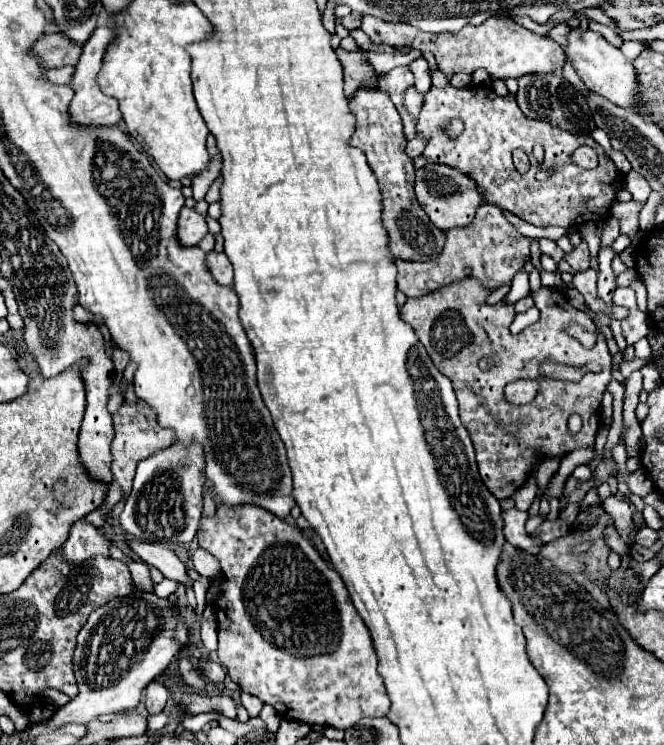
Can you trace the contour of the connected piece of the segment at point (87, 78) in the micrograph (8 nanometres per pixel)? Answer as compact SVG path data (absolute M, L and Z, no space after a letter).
M107 15L105 25L99 25L93 35L91 41L87 41L83 45L83 53L79 57L79 63L75 65L75 73L71 79L71 89L75 91L75 97L69 105L69 113L71 113L71 123L73 125L83 125L83 127L107 127L107 125L117 125L121 121L121 111L119 111L119 103L113 97L107 97L101 93L99 85L97 85L97 73L101 71L103 65L103 55L107 45L113 39L113 17L115 15Z

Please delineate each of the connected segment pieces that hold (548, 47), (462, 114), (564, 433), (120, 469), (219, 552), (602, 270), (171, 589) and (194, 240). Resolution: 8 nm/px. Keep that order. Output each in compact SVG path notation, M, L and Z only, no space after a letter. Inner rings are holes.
M365 17L361 29L371 37L373 43L391 47L413 47L419 51L431 51L437 59L439 71L447 77L453 73L473 73L485 69L494 79L518 79L523 75L547 74L561 69L567 61L559 43L547 35L537 35L529 29L519 27L509 17L489 17L483 25L465 25L459 33L425 33L407 23L387 23L375 17Z
M431 87L431 91L425 95L425 103L417 121L417 133L427 137L427 147L423 151L427 159L467 173L477 185L485 189L491 203L501 205L535 227L571 227L587 221L605 221L611 213L617 193L623 189L625 175L615 167L615 163L605 155L603 147L595 139L551 127L547 121L527 119L515 101L515 95L501 97L489 87ZM453 117L459 117L465 123L465 131L457 139L449 139L441 129L441 123ZM535 143L545 147L543 163L539 163L531 153ZM579 145L591 145L597 151L599 165L595 169L581 169L571 161L571 155ZM517 147L523 147L531 159L531 169L523 175L511 161L511 153ZM549 167L553 169L553 175L543 183L537 181L537 169Z
M463 279L459 285L447 285L447 289L437 289L427 297L407 299L407 303L401 307L401 319L415 329L435 367L439 367L439 371L453 381L459 401L459 415L465 429L471 433L481 479L501 501L513 497L515 491L525 483L529 471L537 463L533 453L541 451L545 459L551 459L563 457L579 447L593 447L601 421L601 399L607 383L611 381L611 353L607 349L605 335L593 323L589 313L577 311L561 291L541 287L539 291L531 293L535 307L541 311L541 317L537 323L525 327L517 335L511 335L509 331L509 325L515 317L513 303L499 301L489 305L487 297L489 293L483 289L483 285L479 285L479 281ZM571 321L579 323L587 331L597 333L597 343L593 349L585 349L577 339L565 333L565 327ZM481 359L489 359L489 371L479 369ZM545 359L573 367L585 367L589 361L597 361L601 363L603 371L585 373L579 383L545 379L539 375L539 365ZM515 379L539 381L537 397L531 403L511 405L505 401L503 389ZM491 413L503 413L503 427ZM573 413L583 419L583 427L577 435L567 431L567 419Z
M137 401L137 403L123 403L115 413L113 413L113 423L115 423L115 439L113 439L113 477L115 481L121 485L123 489L123 497L127 497L131 493L131 483L135 477L135 467L141 459L153 455L157 449L167 449L173 443L173 433L167 427L161 427L155 421L155 411L145 403L145 401Z
M219 505L213 517L201 517L201 527L197 531L199 545L215 555L221 563L221 589L217 597L213 599L217 627L219 627L219 663L225 665L229 677L233 683L241 687L241 691L259 697L263 703L271 705L281 719L287 721L305 721L309 725L323 725L323 727L335 727L335 729L349 729L363 717L385 717L389 711L389 697L385 693L385 685L381 675L377 673L377 653L373 649L373 641L369 635L369 629L363 625L363 619L359 613L355 613L355 607L351 605L351 597L347 593L347 587L343 585L343 579L335 569L331 569L325 559L317 553L313 543L301 535L301 531L295 525L289 525L275 517L273 513L267 513L263 509L255 509L255 505L237 505L235 509L227 505Z
M605 247L599 251L599 273L597 279L597 293L605 303L612 304L613 294L617 283L615 283L615 273L611 271L611 259L615 251L611 247Z
M163 579L157 587L155 587L155 595L157 597L169 597L171 593L175 593L177 591L177 583L175 581L169 581L169 579Z
M183 207L177 221L177 237L183 247L195 247L207 235L205 217L191 207Z

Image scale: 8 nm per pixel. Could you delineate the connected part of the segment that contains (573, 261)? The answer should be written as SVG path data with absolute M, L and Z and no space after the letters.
M581 241L581 245L575 247L569 255L565 253L563 259L565 259L575 271L585 271L585 269L589 269L589 257L585 257L585 251L589 251L589 249L587 249L587 243Z

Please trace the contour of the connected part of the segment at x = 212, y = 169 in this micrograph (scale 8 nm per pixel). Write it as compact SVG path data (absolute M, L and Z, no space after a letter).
M211 135L207 137L207 153L211 157L207 169L203 173L199 173L199 177L193 177L193 199L195 201L201 201L205 197L207 189L219 177L219 171L221 171L221 155L219 155L217 143L215 143L215 139Z

